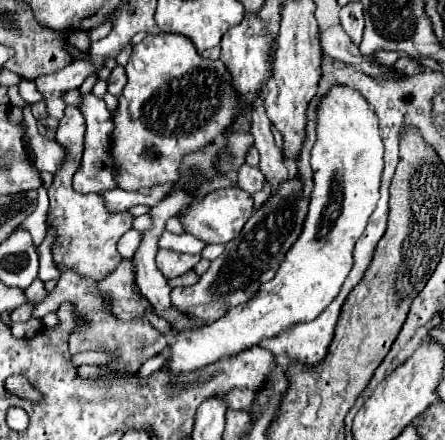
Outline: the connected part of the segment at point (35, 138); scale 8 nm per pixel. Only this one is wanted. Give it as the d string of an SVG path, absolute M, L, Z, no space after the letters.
M23 108L23 116L25 116L25 124L27 124L27 142L33 150L37 170L55 174L67 156L65 148L59 142L47 140L45 136L41 136L37 132L37 122L35 122L35 116L31 114L31 108Z

